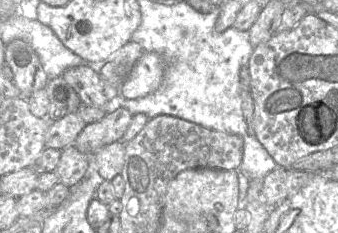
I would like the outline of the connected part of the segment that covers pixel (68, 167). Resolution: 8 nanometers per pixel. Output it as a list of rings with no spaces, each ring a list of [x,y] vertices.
[[[74,144],[61,150],[59,162],[54,170],[63,183],[69,188],[75,187],[86,174],[90,166],[90,155],[80,152]]]

